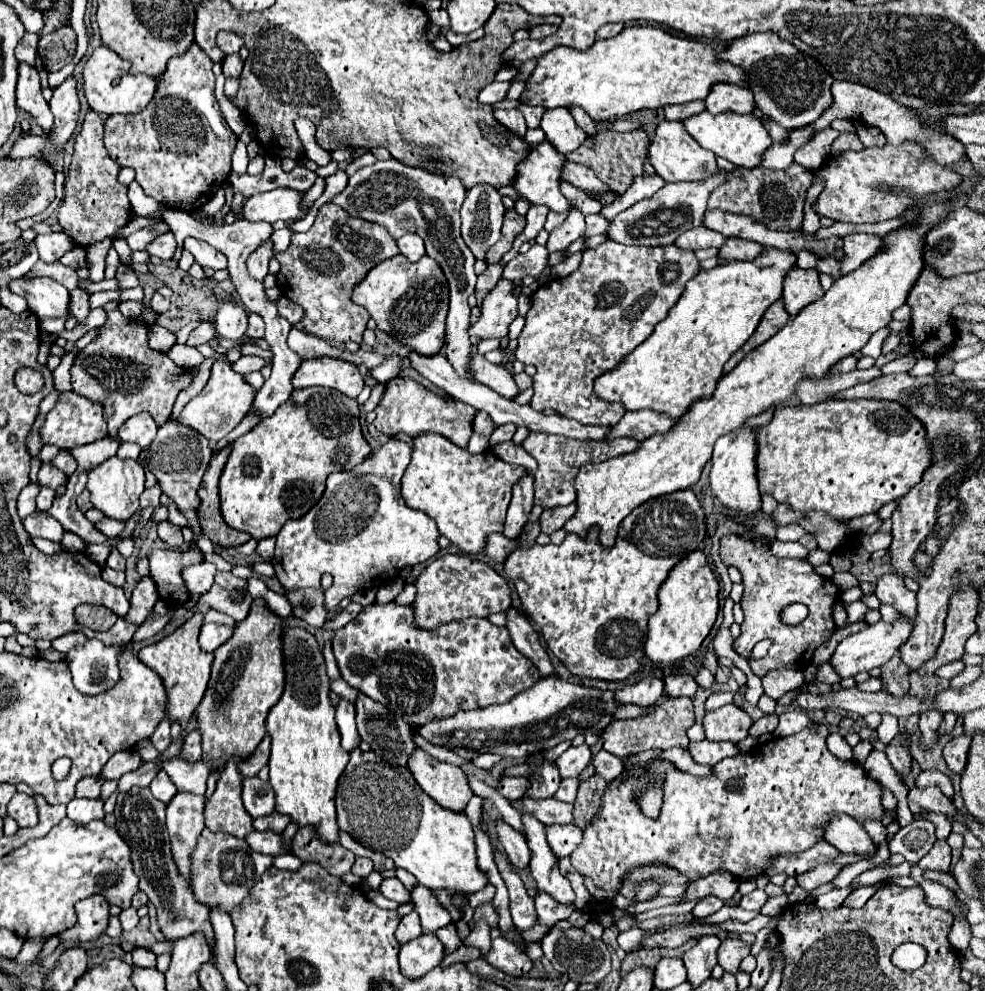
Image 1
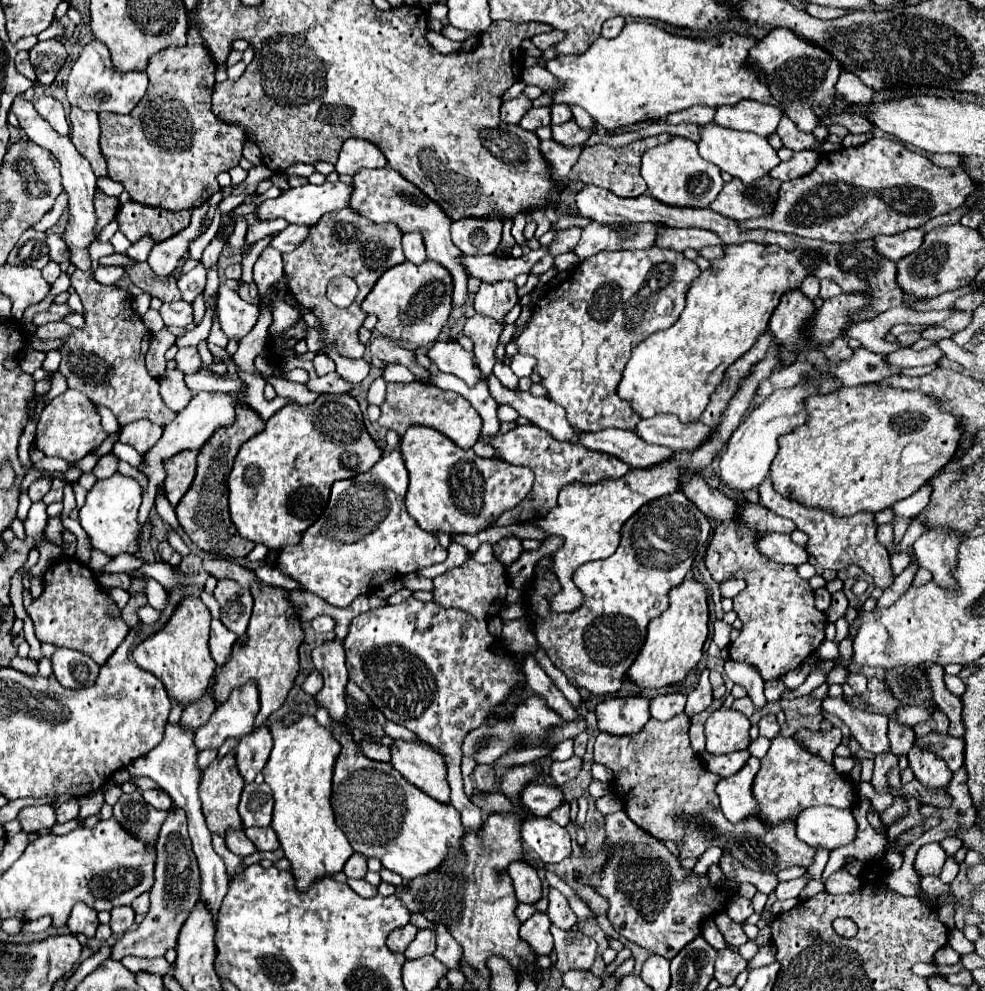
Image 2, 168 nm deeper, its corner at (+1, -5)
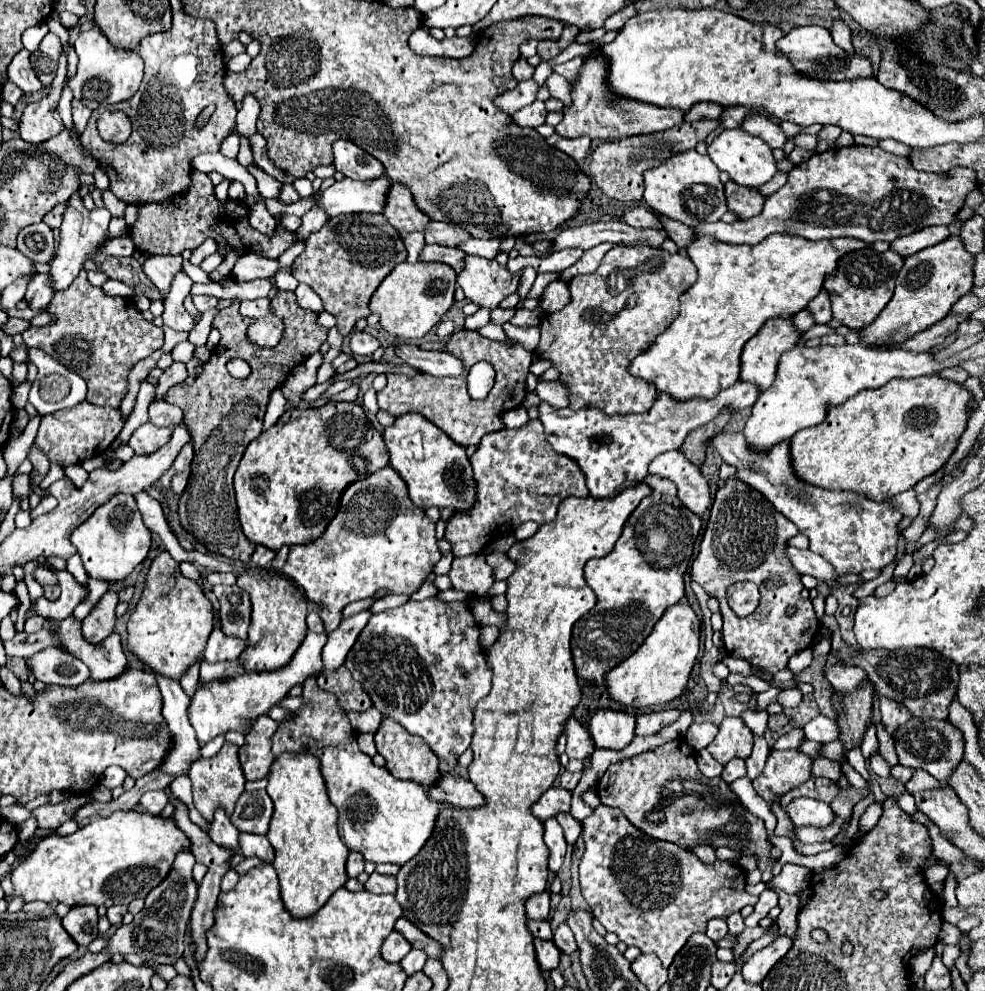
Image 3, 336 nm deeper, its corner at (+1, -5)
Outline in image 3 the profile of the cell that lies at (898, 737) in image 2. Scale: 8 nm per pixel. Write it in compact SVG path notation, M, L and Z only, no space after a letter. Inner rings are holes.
M879 697L879 709L881 709L881 721L885 723L889 733L895 733L901 723L911 719L909 711L905 711L905 707L901 707L901 703L897 703L893 699Z

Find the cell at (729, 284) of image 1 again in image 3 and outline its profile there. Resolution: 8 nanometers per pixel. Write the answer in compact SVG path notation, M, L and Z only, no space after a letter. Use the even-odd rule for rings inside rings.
M775 233L757 245L731 245L711 237L699 237L687 247L689 259L699 271L697 283L681 295L681 309L671 327L631 363L631 373L685 401L693 397L713 399L719 391L739 381L739 357L743 345L769 319L789 319L821 291L827 275L833 275L845 253L867 247L857 239L809 241L789 233Z

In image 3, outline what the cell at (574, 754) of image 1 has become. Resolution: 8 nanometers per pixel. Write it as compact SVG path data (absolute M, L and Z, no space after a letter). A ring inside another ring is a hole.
M563 771L561 777L559 777L559 785L563 789L567 789L567 791L573 791L577 787L579 779L581 779L581 773L567 773L567 771Z

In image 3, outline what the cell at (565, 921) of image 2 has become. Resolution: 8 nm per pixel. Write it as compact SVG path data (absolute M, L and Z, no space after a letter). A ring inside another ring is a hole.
M561 923L557 929L555 929L555 935L553 935L553 943L565 953L565 955L571 955L575 949L577 949L577 943L575 943L575 937L571 933L571 929Z

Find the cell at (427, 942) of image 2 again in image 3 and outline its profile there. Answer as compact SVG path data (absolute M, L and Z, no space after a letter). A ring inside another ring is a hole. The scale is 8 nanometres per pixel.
M413 949L413 951L409 951L409 953L401 959L401 967L405 969L407 975L413 975L413 973L417 973L417 971L423 969L425 961L427 961L427 955L425 955L423 951Z

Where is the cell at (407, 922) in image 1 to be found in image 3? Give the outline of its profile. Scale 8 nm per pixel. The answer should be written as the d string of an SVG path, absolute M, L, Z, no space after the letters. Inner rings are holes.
M393 931L393 933L383 941L381 957L383 957L387 963L399 963L409 951L411 951L411 945L407 943L407 939L401 937L401 933Z

